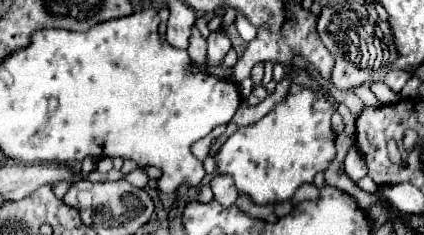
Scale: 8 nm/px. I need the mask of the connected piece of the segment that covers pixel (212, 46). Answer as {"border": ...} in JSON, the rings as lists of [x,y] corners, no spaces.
{"border":[[[212,32],[208,36],[208,66],[218,66],[230,48],[232,42],[224,32]]]}

